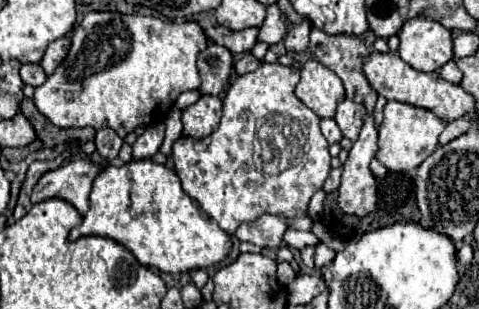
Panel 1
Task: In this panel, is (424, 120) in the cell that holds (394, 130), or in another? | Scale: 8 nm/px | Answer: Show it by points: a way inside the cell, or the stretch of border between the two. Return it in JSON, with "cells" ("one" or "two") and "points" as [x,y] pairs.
{"cells":"one","points":[[412,136]]}

